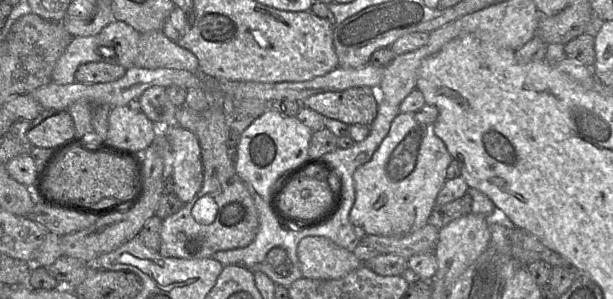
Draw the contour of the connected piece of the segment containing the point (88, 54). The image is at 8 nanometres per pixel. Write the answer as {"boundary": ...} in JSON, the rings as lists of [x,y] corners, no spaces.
{"boundary":[[[96,35],[73,37],[65,52],[56,62],[51,82],[59,85],[72,84],[75,82],[75,71],[80,65],[102,61],[102,57],[96,51],[96,46]]]}

